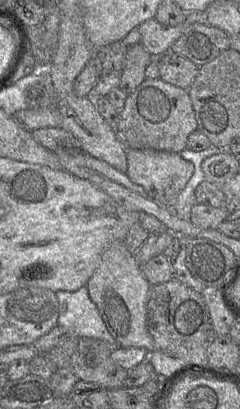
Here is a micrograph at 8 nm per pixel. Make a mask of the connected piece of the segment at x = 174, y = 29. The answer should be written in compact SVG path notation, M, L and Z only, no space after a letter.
M155 18L148 19L138 26L140 43L149 51L153 57L159 57L168 50L179 39L185 31L185 22L178 26L165 26Z

